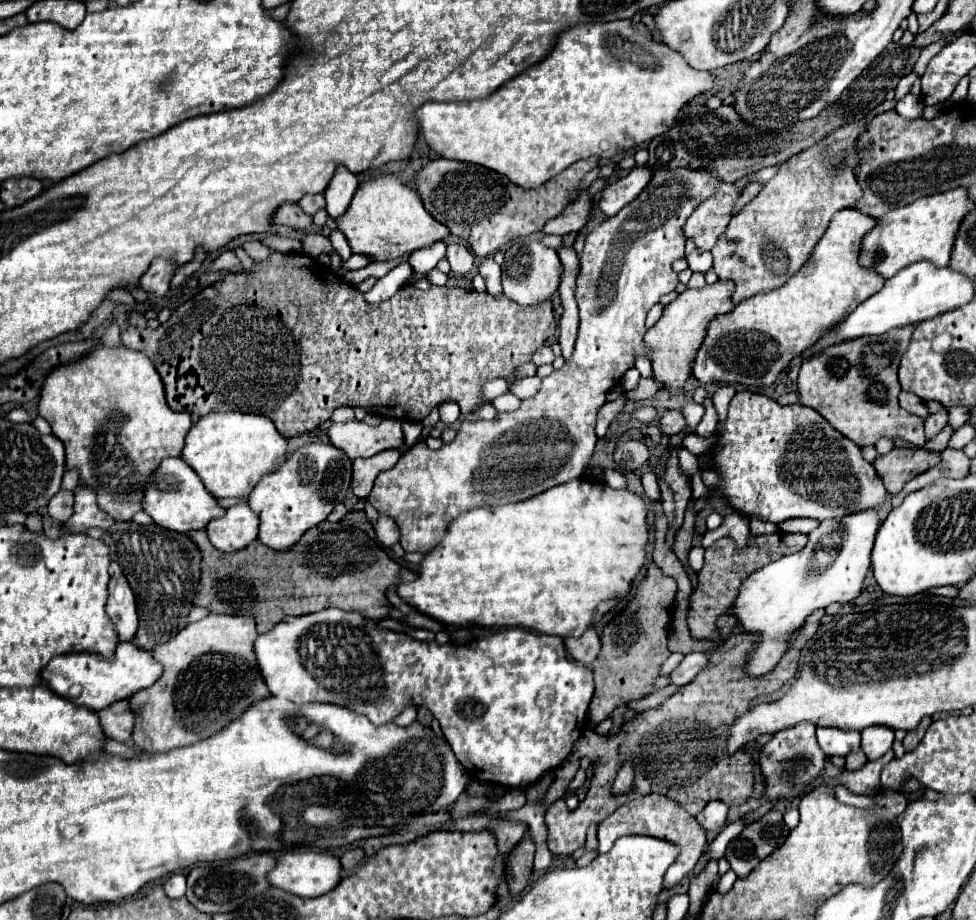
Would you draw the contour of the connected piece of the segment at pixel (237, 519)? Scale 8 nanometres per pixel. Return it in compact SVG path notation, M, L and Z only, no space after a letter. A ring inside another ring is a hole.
M247 502L227 508L225 516L211 520L205 528L211 544L221 552L237 552L257 538L259 518Z

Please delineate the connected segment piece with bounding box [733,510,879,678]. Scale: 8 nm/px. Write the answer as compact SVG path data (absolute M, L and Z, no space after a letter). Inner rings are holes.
M877 510L849 514L841 520L825 520L809 534L809 542L801 552L783 556L743 580L733 616L745 632L757 636L757 646L745 664L747 676L759 678L771 672L811 612L833 602L851 602L861 594L877 530Z

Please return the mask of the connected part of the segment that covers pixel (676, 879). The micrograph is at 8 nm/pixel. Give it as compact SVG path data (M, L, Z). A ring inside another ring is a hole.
M649 794L649 796L641 796L635 798L627 804L623 804L621 808L617 808L611 816L607 816L597 830L597 852L609 852L615 844L617 838L627 836L627 834L645 834L645 836L655 836L667 842L673 842L677 846L681 846L681 854L679 858L669 866L667 874L665 874L665 888L673 888L677 886L687 872L691 872L697 864L697 860L701 858L705 844L707 844L707 834L703 830L703 826L699 826L699 822L687 814L677 802L661 796L661 794Z

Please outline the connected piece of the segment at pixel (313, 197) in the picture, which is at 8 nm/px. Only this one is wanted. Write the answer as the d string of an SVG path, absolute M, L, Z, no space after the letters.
M307 194L307 196L301 198L299 206L301 206L307 214L313 216L315 212L319 212L319 210L325 208L325 198L323 198L323 194Z

